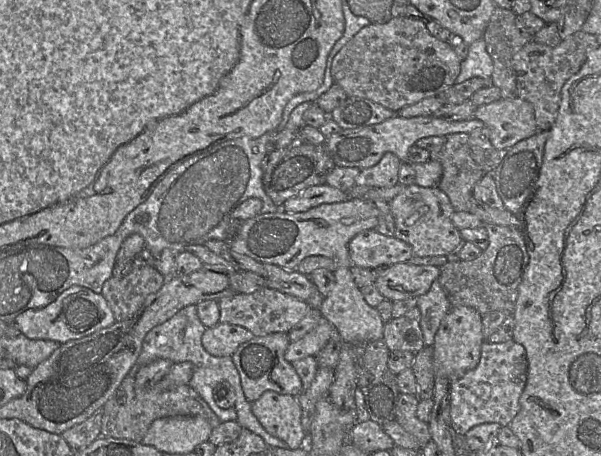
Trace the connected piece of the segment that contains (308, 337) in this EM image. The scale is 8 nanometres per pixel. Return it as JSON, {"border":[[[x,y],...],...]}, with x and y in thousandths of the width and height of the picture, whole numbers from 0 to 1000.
{"border":[[[537,693],[529,713],[501,743],[483,750],[474,787],[486,796],[512,781],[526,781],[547,748],[556,715]]]}

